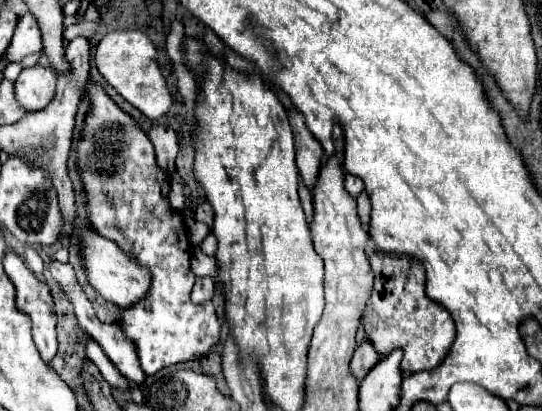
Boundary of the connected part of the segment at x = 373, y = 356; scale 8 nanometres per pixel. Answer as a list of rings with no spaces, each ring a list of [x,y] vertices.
[[[362,341],[362,345],[354,351],[352,363],[350,363],[350,371],[352,375],[362,381],[366,377],[366,371],[370,371],[376,363],[380,361],[380,355],[374,351],[370,341]]]

